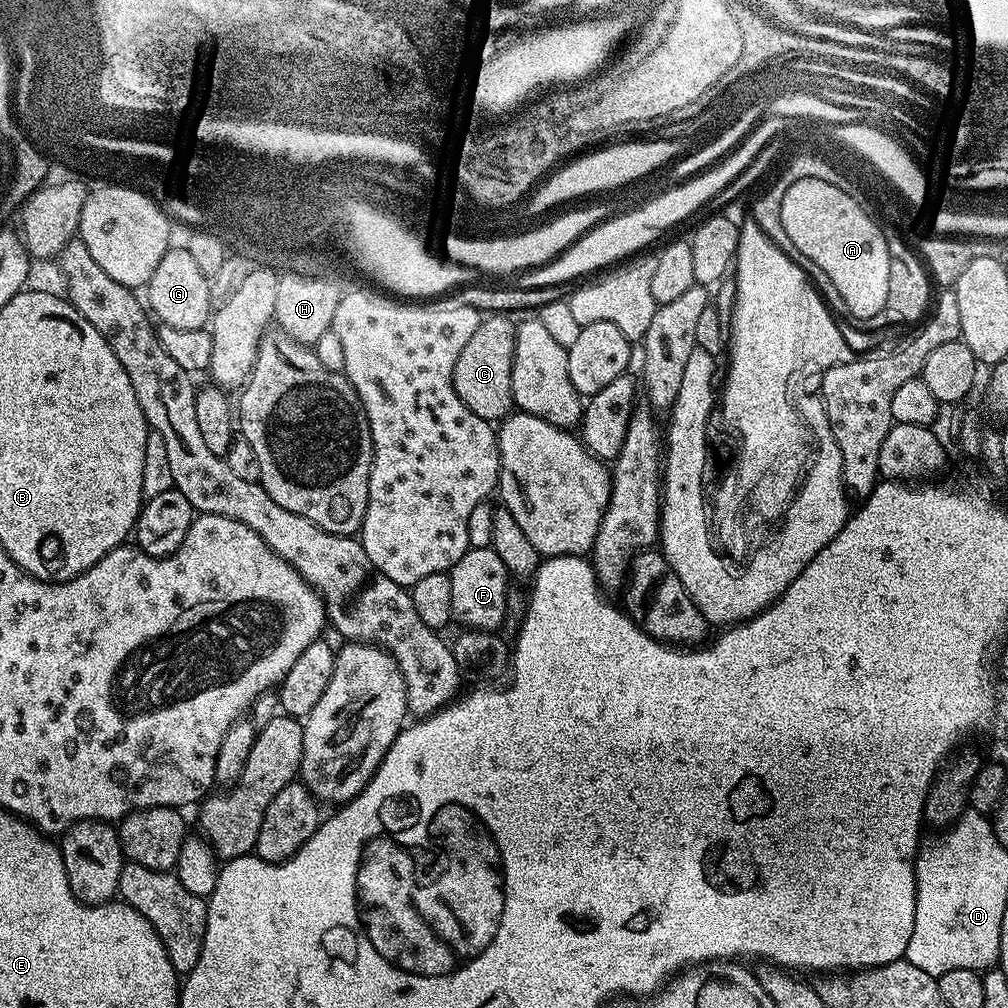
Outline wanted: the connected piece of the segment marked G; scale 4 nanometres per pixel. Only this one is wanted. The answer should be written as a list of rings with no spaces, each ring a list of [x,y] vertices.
[[[169,247],[162,262],[158,262],[158,270],[154,270],[150,282],[146,285],[147,307],[157,321],[161,320],[159,323],[163,327],[174,330],[198,330],[209,323],[213,313],[210,306],[209,281],[209,277],[204,276],[202,270],[198,270],[198,262],[194,262],[194,257],[188,253],[187,247]]]

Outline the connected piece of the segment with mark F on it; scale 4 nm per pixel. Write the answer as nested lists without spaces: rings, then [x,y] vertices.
[[[491,546],[486,548],[469,547],[462,558],[450,569],[450,587],[453,594],[452,615],[468,630],[496,630],[508,612],[508,580],[510,574],[494,554]]]

